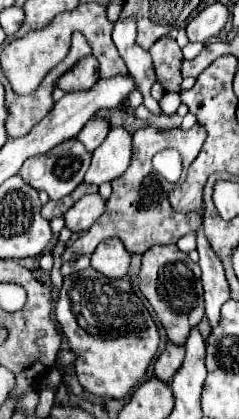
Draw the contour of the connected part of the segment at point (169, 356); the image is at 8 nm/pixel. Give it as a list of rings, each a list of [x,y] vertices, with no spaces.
[[[167,343],[165,351],[159,355],[159,359],[155,363],[155,377],[163,383],[169,383],[173,379],[173,375],[177,373],[177,369],[181,367],[183,357],[185,357],[185,347]]]

